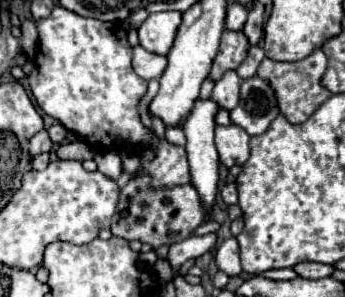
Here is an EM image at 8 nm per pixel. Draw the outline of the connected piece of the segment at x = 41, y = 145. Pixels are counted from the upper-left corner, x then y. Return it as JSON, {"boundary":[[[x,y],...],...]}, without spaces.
{"boundary":[[[41,129],[31,141],[29,141],[29,153],[37,155],[37,153],[47,153],[53,149],[53,141],[49,139],[47,129]]]}

